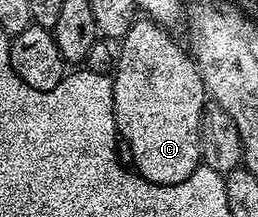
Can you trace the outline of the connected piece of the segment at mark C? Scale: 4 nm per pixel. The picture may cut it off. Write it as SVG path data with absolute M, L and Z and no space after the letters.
M148 17L133 21L131 30L119 41L120 50L115 56L113 77L113 117L118 137L129 147L132 167L147 182L171 186L183 182L201 164L201 119L207 103L203 78L197 69L196 59L177 45L168 27L156 24Z

